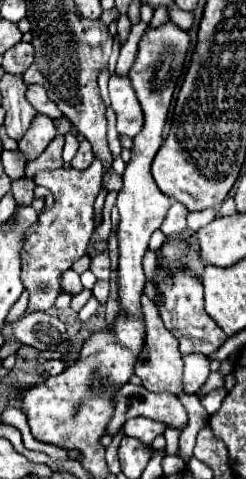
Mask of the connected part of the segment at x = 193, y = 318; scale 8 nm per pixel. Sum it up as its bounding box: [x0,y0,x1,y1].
[144,247,226,353]

